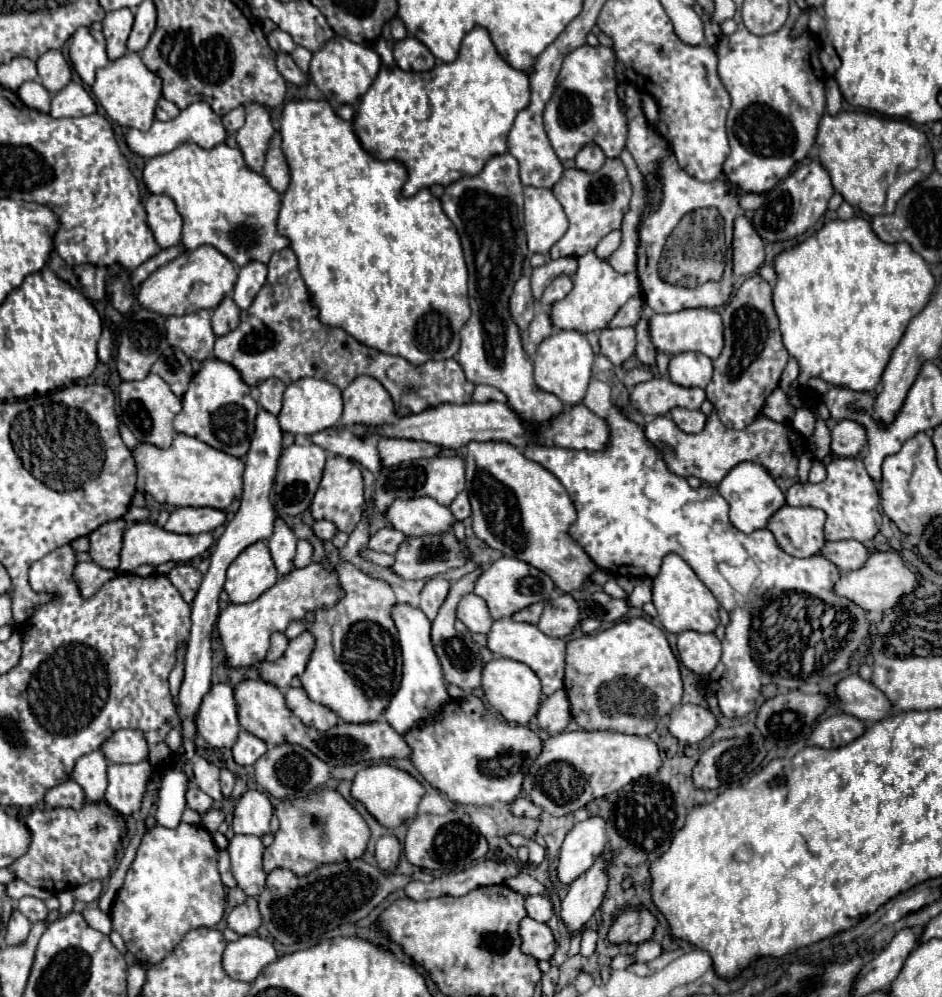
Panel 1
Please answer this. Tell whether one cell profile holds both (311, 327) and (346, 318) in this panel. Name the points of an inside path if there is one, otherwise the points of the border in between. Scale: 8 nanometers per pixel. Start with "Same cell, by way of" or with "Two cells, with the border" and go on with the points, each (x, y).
Two cells, with the border (311, 299), (311, 304), (313, 304), (318, 312), (317, 318), (323, 324), (342, 328), (347, 334), (353, 336), (355, 340), (361, 342)

